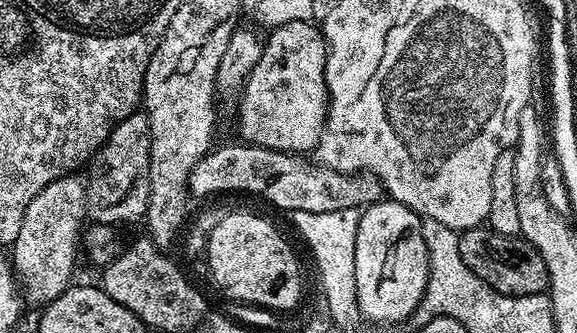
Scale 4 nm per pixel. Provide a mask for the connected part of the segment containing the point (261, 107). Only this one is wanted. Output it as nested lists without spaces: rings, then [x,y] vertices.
[[[312,20],[308,21],[292,21],[286,25],[276,26],[272,30],[273,33],[264,42],[261,54],[259,55],[259,63],[255,63],[255,67],[251,71],[251,75],[245,79],[245,88],[240,90],[239,98],[241,102],[237,105],[237,129],[241,132],[240,140],[250,145],[258,145],[264,149],[274,149],[275,151],[283,151],[284,153],[292,153],[294,155],[309,155],[316,150],[317,144],[321,142],[321,131],[325,123],[325,114],[329,112],[329,92],[325,89],[325,55],[327,46],[325,43],[325,34],[320,28],[313,26]]]

